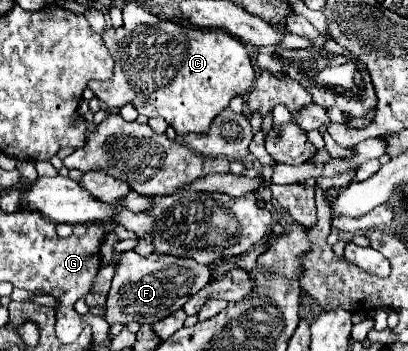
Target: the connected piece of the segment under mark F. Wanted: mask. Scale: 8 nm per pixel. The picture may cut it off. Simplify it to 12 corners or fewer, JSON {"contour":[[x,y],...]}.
{"contour":[[118,258],[104,318],[154,324],[208,284],[194,258]]}

